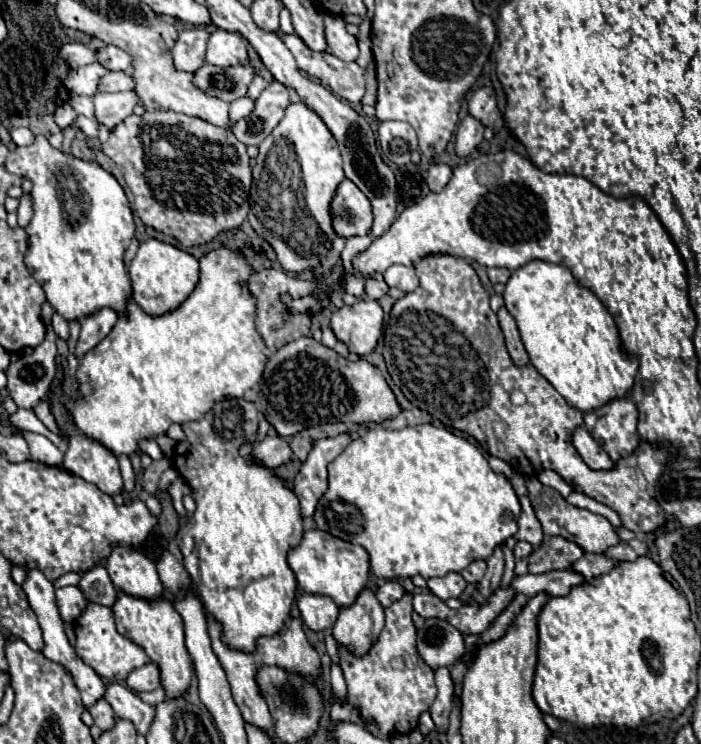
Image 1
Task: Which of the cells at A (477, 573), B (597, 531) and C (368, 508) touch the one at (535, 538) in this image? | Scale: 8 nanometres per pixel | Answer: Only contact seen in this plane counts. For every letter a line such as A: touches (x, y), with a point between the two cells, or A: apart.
A: apart
B: touches (535, 515)
C: touches (518, 517)

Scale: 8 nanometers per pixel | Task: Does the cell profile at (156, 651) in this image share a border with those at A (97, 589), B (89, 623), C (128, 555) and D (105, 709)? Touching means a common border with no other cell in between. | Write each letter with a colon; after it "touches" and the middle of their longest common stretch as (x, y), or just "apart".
A: touches (115, 600)
B: touches (128, 637)
C: touches (139, 597)
D: apart

